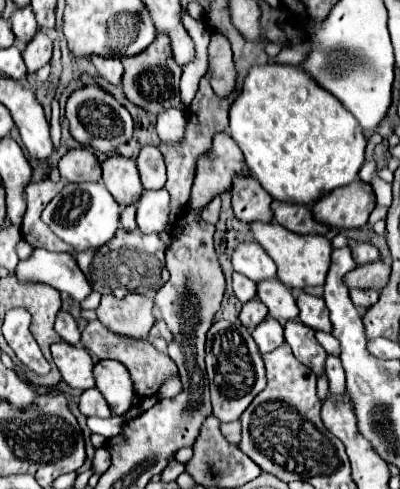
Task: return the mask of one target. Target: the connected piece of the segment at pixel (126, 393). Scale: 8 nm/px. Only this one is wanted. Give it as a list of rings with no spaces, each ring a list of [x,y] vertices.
[[[98,361],[94,365],[94,379],[96,387],[108,401],[114,415],[126,415],[132,407],[134,389],[128,369],[118,361]]]

